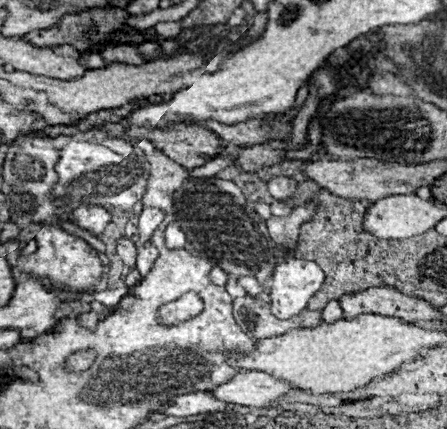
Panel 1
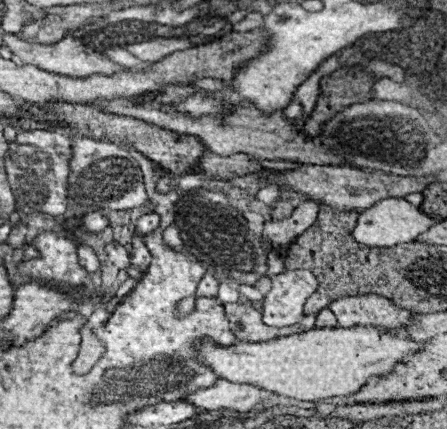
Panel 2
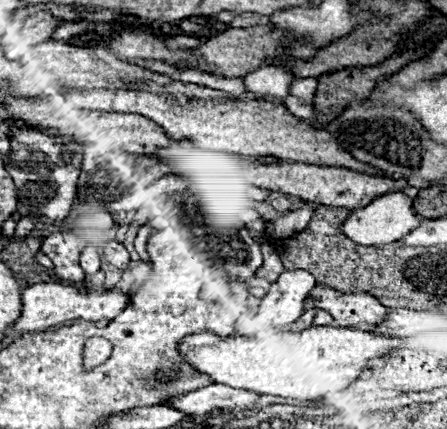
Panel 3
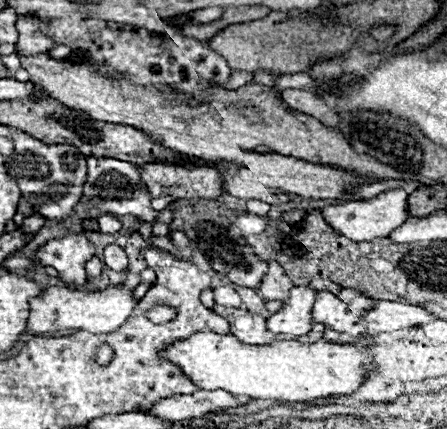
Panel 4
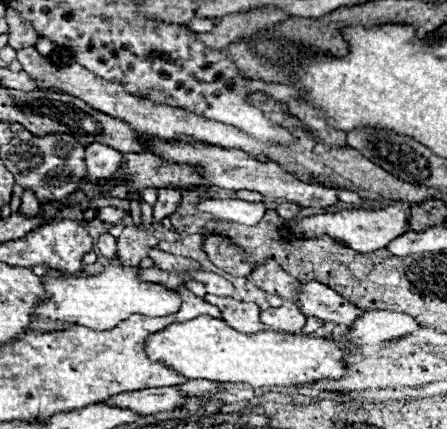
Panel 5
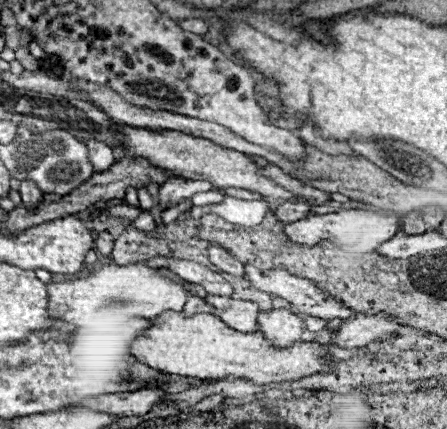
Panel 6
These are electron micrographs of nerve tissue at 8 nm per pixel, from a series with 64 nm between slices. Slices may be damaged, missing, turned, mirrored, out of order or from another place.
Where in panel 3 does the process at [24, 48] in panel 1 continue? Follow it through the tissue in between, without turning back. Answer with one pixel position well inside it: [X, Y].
[213, 121]

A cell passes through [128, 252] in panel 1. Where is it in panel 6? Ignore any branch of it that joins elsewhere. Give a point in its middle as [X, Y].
[104, 243]

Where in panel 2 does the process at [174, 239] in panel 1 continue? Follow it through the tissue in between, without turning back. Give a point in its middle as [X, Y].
[170, 237]

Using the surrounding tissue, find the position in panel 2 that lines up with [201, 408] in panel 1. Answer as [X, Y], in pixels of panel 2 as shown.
[195, 415]

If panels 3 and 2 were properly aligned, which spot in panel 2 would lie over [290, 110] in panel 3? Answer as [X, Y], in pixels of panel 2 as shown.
[293, 113]

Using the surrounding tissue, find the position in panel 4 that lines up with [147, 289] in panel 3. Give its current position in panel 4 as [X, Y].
[149, 295]

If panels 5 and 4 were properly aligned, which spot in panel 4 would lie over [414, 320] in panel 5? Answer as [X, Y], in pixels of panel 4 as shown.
[409, 311]

